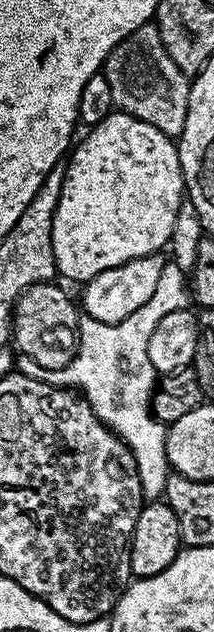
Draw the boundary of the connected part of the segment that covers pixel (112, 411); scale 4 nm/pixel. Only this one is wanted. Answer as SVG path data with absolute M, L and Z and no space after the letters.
M173 262L163 263L160 270L160 279L156 282L156 291L136 314L128 314L124 322L109 324L89 318L81 321L78 329L78 352L72 362L63 368L51 368L45 373L46 383L55 388L69 388L77 390L92 406L92 410L115 436L119 436L130 448L134 456L136 470L140 474L140 486L143 497L154 502L165 493L166 483L172 475L172 469L166 457L166 430L167 425L155 420L152 411L152 393L156 387L156 373L152 362L148 358L148 338L152 338L152 330L160 326L160 318L172 314L181 308L189 309L192 304L192 293L188 287L188 276Z

